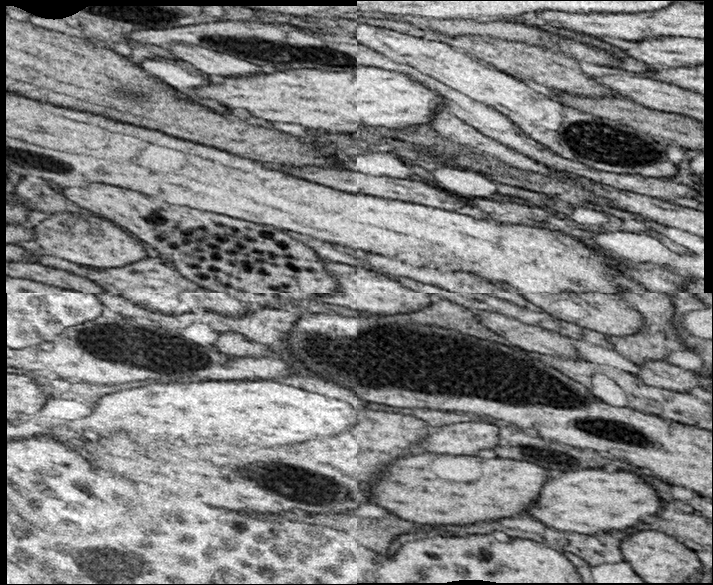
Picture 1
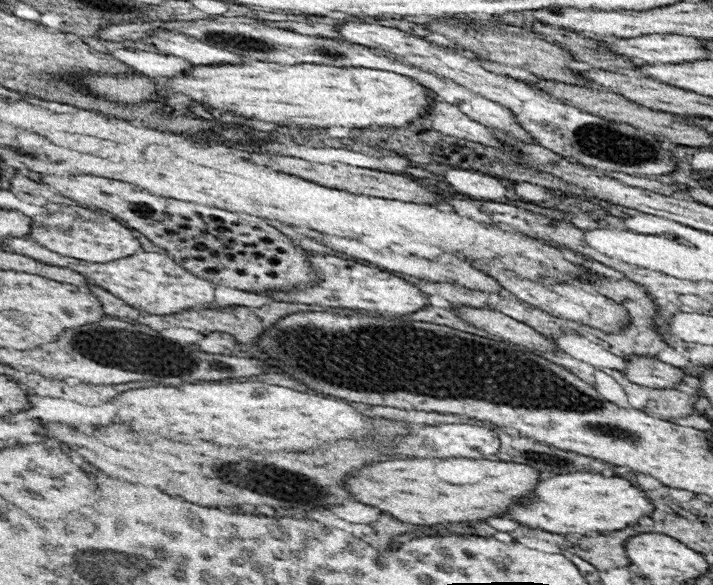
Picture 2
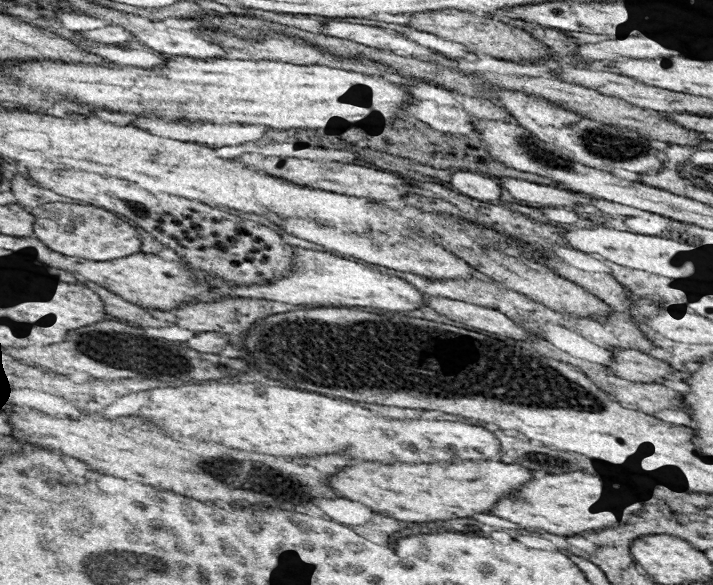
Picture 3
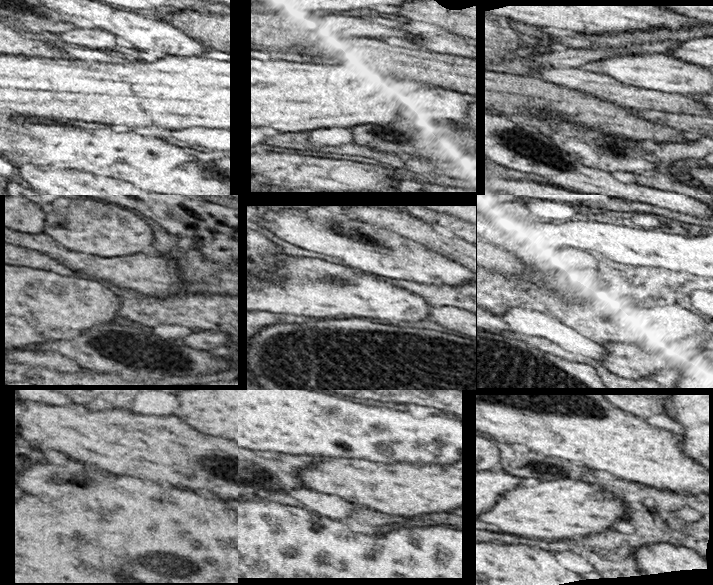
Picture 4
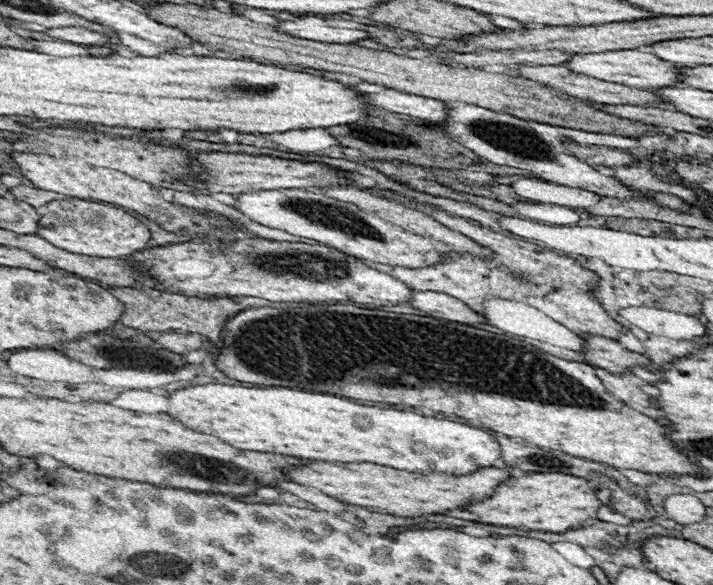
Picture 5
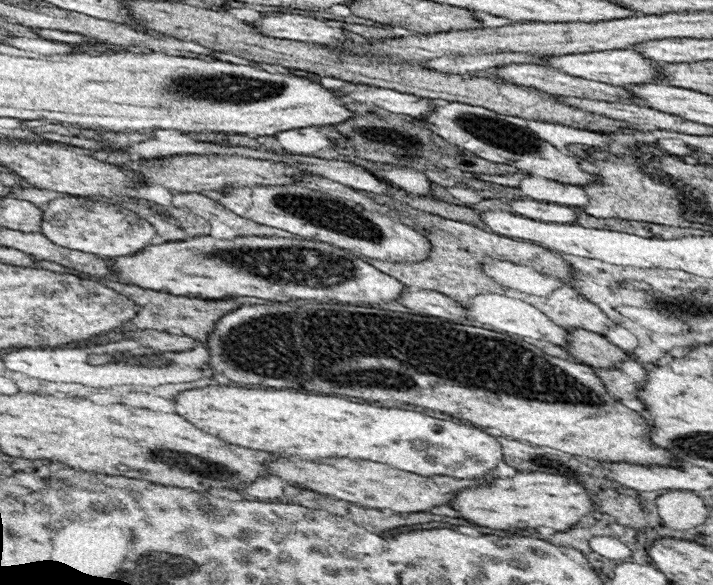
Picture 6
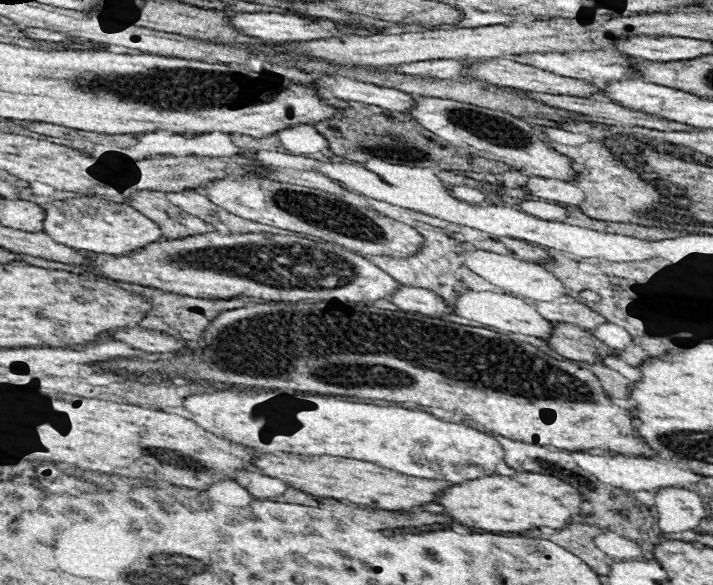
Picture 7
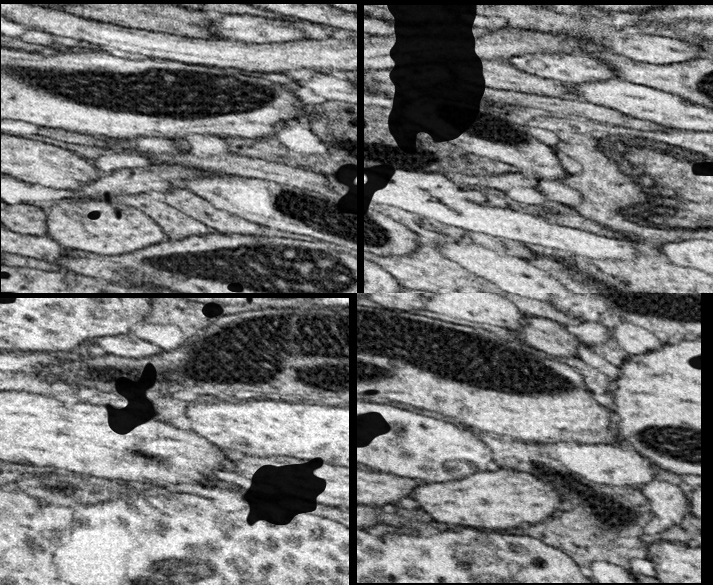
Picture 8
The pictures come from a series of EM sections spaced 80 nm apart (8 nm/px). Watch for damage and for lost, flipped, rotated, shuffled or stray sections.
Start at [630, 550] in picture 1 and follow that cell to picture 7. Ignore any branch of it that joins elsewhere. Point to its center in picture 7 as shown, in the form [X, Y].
[705, 575]

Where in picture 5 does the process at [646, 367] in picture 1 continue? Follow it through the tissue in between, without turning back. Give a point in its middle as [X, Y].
[599, 352]

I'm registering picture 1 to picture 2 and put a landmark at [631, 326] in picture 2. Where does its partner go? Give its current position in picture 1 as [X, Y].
[629, 323]

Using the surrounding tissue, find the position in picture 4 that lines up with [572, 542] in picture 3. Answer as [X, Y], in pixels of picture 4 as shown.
[571, 549]

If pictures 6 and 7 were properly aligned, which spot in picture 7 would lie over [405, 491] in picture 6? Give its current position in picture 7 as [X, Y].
[405, 491]

